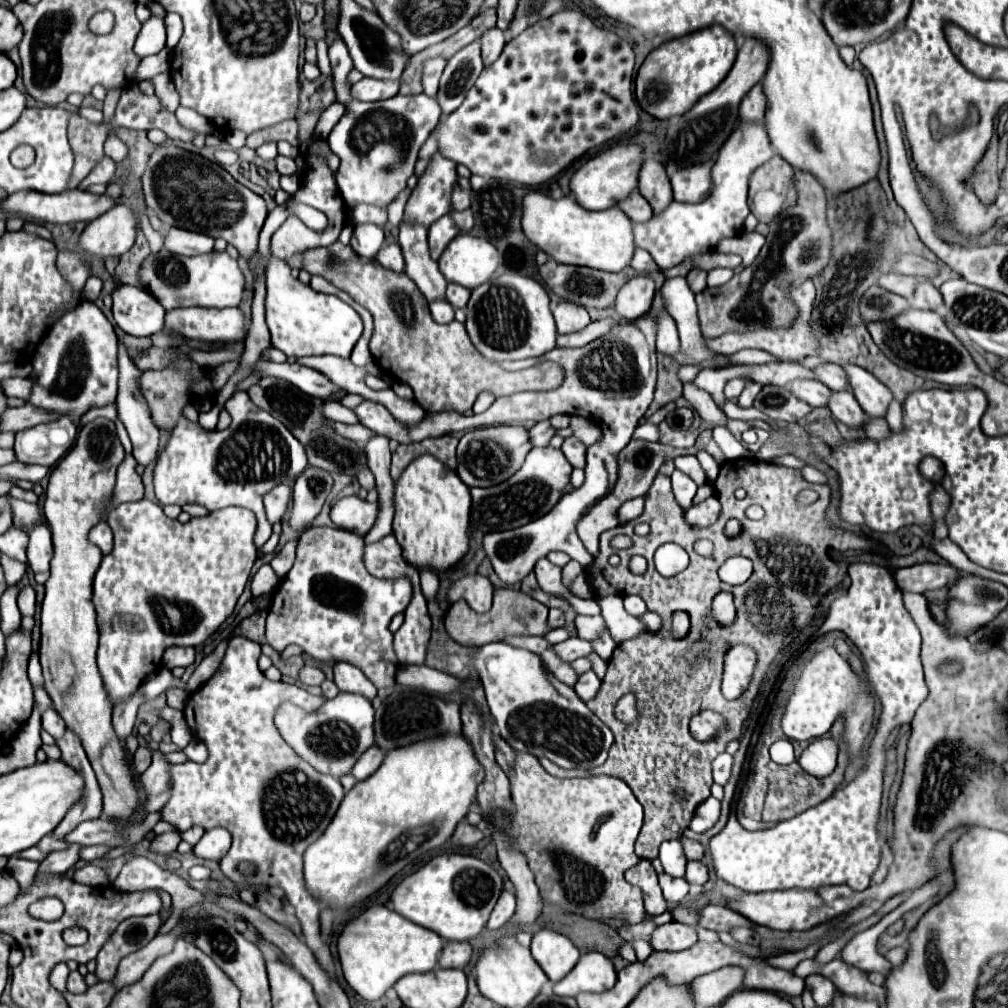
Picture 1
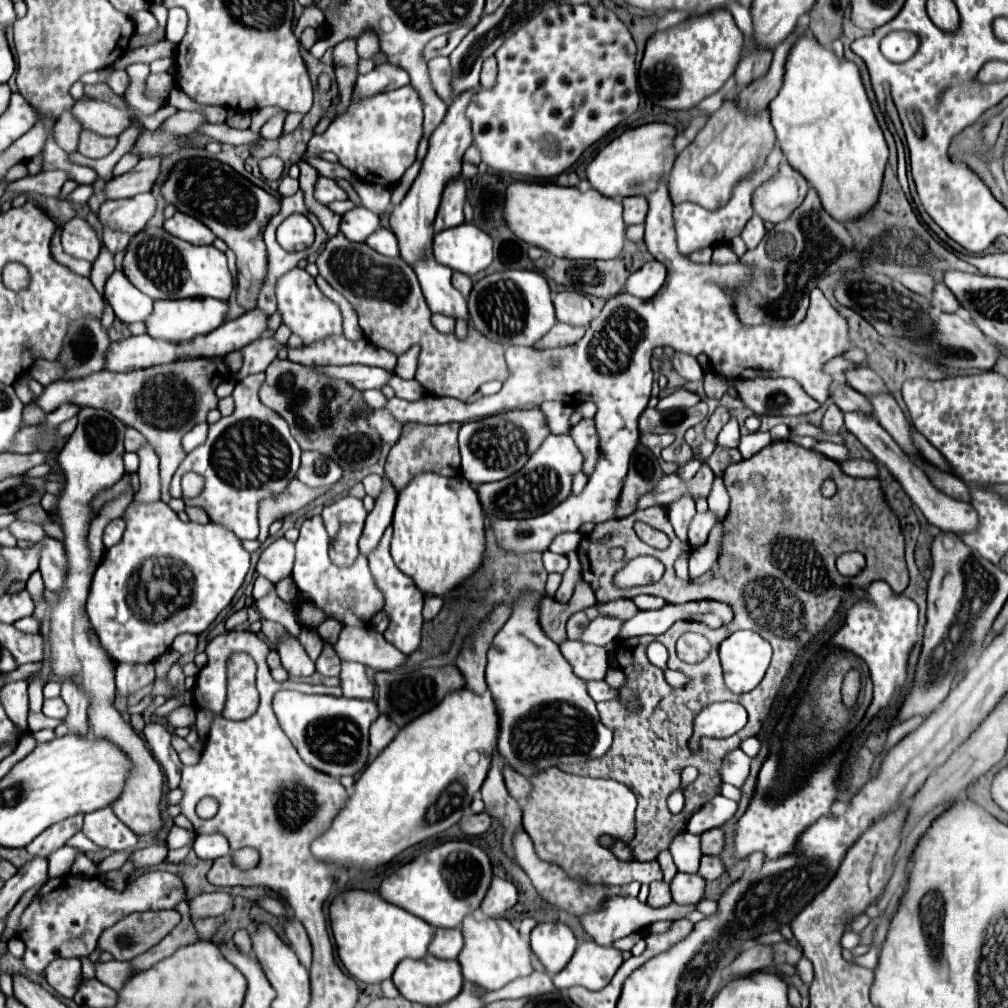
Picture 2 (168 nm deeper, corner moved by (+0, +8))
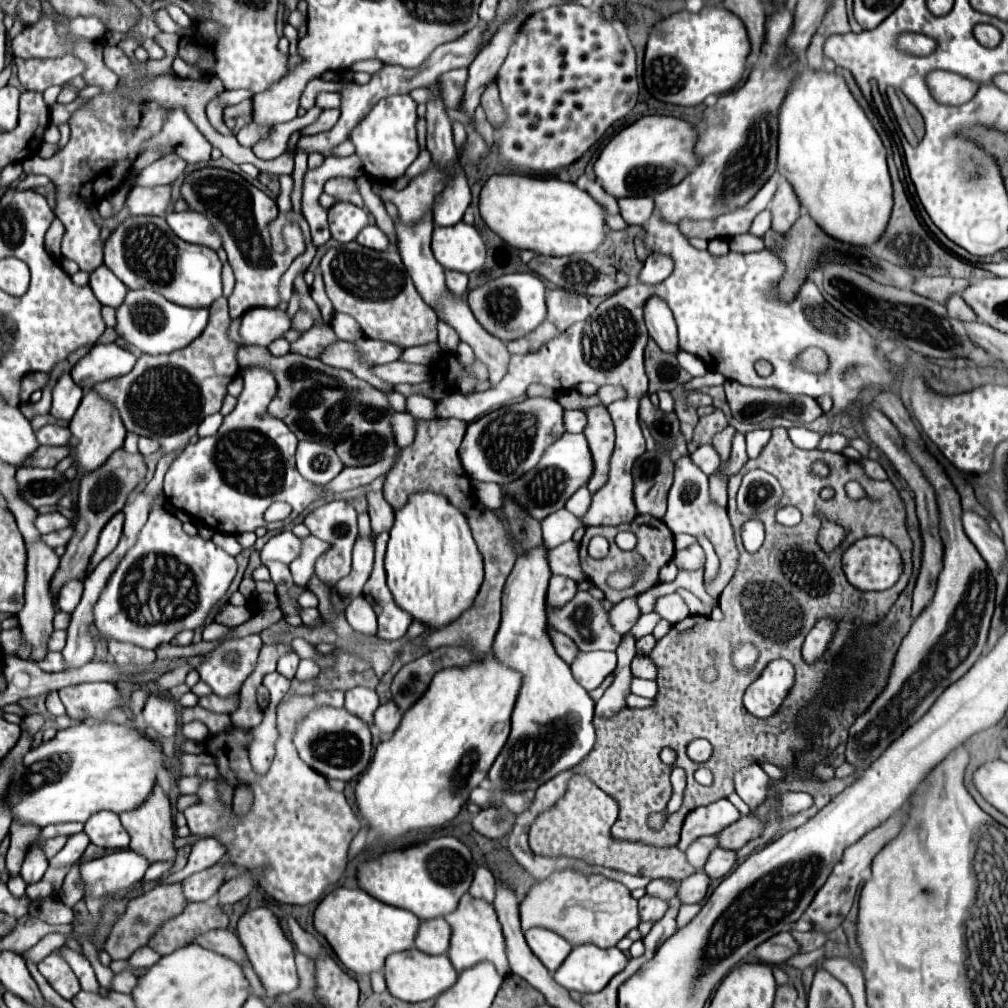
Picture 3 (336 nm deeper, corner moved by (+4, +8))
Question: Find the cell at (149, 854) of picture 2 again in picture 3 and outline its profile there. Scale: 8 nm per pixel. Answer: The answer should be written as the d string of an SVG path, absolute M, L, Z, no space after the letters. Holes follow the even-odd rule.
M119 850L95 860L81 860L79 872L83 894L93 898L115 896L141 882L147 868L149 862L133 850Z

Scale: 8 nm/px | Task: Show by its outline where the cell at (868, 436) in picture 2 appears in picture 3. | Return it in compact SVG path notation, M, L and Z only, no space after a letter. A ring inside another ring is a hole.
M963 512L963 528L969 540L975 544L979 554L983 556L985 564L993 574L1001 572L1005 564L1005 544L1001 538L997 538L989 524L975 512Z

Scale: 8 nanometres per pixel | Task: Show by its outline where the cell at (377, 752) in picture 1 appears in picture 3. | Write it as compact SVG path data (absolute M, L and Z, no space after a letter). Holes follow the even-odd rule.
M389 700L387 704L377 708L373 724L383 738L389 738L397 730L397 726L401 722L401 716L403 716L403 712L397 708L397 704L393 700Z

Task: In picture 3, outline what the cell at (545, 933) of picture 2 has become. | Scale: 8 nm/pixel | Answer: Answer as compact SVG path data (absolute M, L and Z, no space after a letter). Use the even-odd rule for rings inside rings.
M545 928L527 930L525 940L529 948L533 950L533 954L545 964L549 972L555 972L563 964L567 954L571 952L571 944L565 938Z

